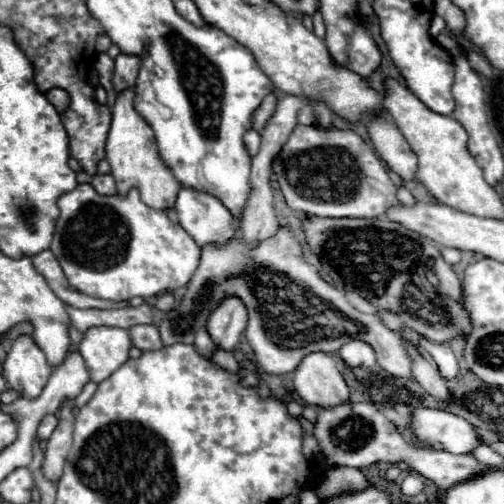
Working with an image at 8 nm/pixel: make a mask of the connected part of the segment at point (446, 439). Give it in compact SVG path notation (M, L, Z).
M423 406L415 408L413 418L409 420L409 430L417 442L441 442L451 454L471 454L483 444L481 434L469 420Z

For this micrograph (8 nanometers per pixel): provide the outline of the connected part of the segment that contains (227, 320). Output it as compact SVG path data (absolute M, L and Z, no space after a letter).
M227 298L219 308L209 316L205 328L217 348L235 352L237 342L247 324L247 308L239 298Z

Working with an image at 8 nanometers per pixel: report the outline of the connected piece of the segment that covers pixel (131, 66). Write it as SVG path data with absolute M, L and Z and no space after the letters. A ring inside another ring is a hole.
M119 54L115 58L115 74L113 74L113 86L117 92L135 86L137 74L139 74L141 58L135 54Z

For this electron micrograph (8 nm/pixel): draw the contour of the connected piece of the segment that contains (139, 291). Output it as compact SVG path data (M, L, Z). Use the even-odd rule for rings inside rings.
M79 184L75 190L63 194L57 204L61 216L51 240L51 252L61 264L69 284L83 294L115 302L129 300L133 296L151 298L183 288L199 266L201 248L197 246L197 242L179 224L173 224L165 210L153 210L143 204L139 190L135 188L131 188L127 196L103 196L97 194L91 184Z

